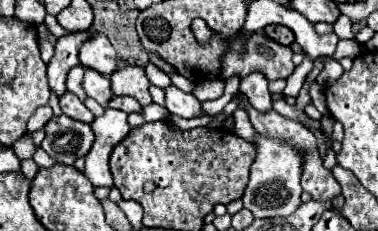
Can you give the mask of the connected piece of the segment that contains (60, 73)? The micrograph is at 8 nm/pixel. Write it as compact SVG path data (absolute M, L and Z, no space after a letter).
M90 31L70 33L56 41L56 45L54 45L56 53L48 63L48 83L56 95L66 93L64 79L66 79L68 71L78 65L78 49L86 39L90 39Z

